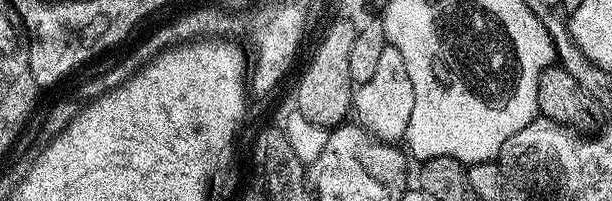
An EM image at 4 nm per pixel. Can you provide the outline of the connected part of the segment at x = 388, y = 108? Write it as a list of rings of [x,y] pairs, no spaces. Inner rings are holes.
[[[388,46],[385,47],[371,82],[356,85],[353,94],[353,106],[356,123],[366,128],[371,135],[379,140],[386,140],[388,144],[397,144],[404,141],[407,126],[411,122],[411,110],[415,110],[415,89],[411,87],[411,78],[407,78],[407,65],[403,63],[403,54],[399,54],[399,50]]]

